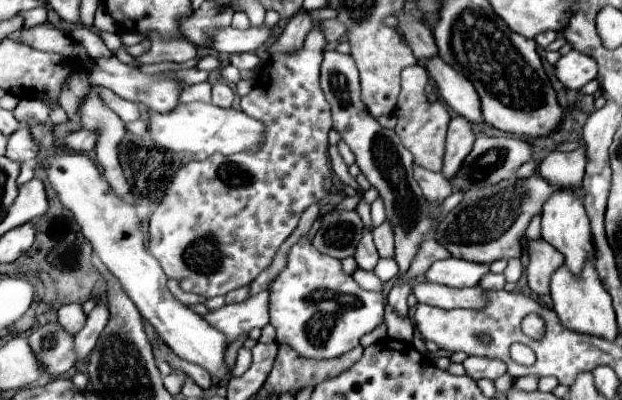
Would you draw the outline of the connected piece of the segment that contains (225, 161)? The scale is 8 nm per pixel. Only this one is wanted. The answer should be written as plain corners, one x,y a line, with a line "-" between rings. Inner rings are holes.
316,21
300,51
270,55
252,91
240,101
246,115
264,121
268,129
268,133
264,133
264,145
260,145
256,153
234,153
232,157
216,153
204,161
190,161
176,173
168,193
152,213
148,251
158,259
164,273
176,279
184,291
216,297
252,283
258,273
272,263
278,247
296,229
302,211
330,193
332,169
326,151
332,119
330,105
318,83
326,43
322,25

